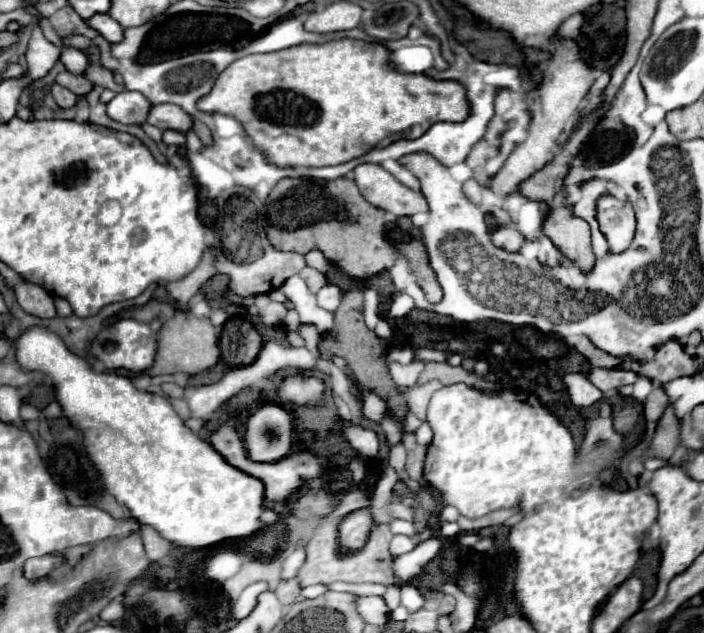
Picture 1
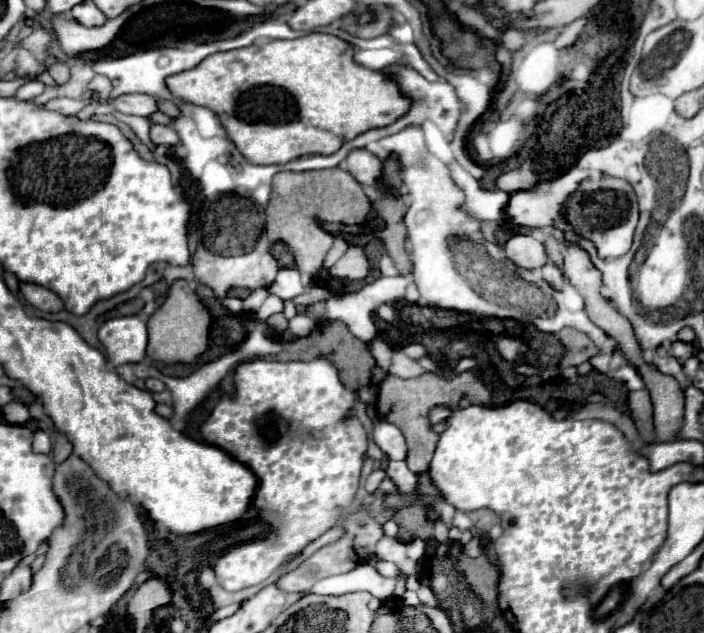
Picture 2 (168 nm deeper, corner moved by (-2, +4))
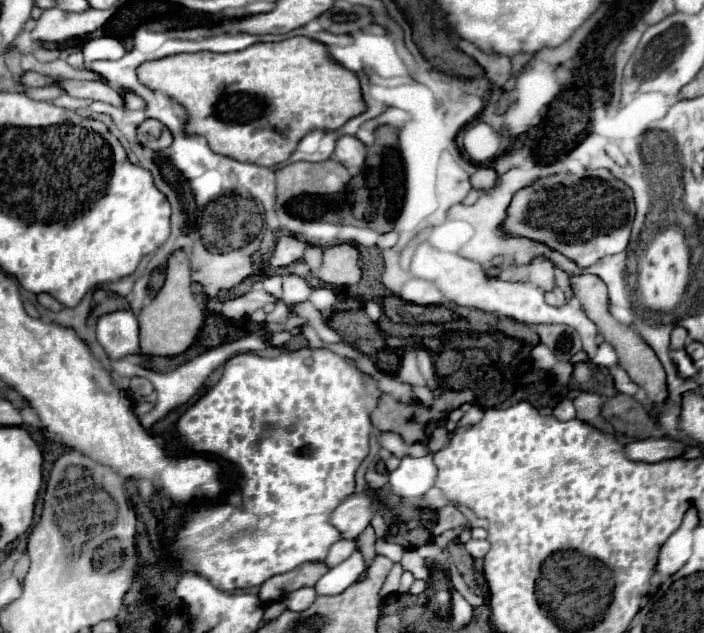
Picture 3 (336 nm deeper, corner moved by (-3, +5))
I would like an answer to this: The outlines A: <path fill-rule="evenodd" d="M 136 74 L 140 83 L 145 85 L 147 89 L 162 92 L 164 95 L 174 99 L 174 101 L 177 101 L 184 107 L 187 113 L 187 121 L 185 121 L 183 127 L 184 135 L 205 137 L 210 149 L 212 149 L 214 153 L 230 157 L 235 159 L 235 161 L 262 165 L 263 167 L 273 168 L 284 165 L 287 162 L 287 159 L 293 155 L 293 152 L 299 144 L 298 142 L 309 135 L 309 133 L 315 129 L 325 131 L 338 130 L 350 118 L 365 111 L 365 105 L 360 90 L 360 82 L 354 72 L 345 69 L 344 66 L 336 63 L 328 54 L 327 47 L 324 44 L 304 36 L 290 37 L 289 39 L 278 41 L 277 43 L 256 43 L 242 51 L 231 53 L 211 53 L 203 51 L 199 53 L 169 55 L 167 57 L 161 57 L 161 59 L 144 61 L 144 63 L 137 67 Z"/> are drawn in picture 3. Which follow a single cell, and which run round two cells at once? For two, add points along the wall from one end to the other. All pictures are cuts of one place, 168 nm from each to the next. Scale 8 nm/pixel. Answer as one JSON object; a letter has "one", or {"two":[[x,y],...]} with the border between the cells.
{"A":"one"}

